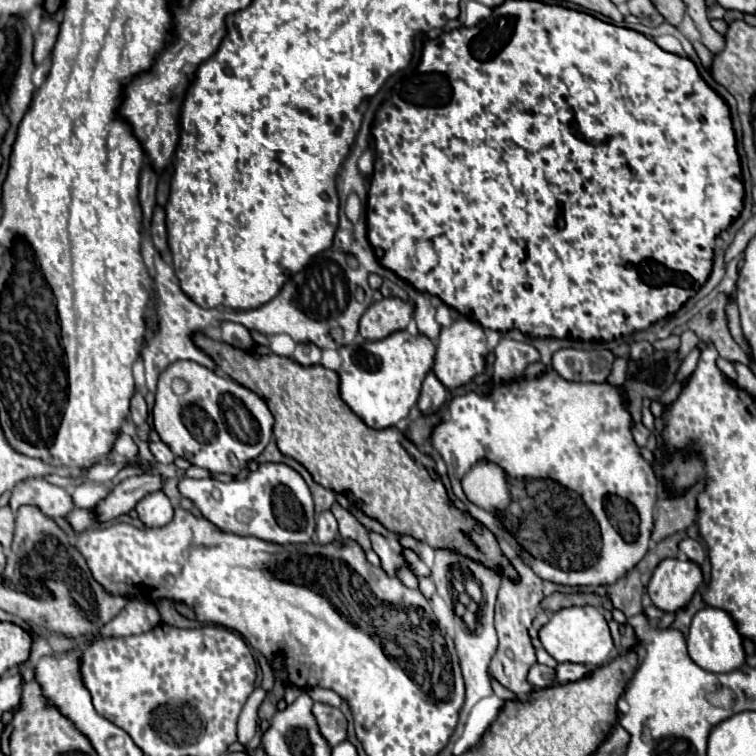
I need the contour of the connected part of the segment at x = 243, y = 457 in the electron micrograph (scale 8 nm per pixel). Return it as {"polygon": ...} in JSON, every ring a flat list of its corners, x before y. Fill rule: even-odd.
{"polygon":[[177,361,159,375,153,403,153,427,171,451,191,465,205,467,211,473,237,475,237,469,245,469,245,465,267,447,273,431,273,415,257,393,237,381,221,377,193,361],[175,377,183,379,189,387,183,395,171,391],[229,453,235,455,237,467,231,467]]}

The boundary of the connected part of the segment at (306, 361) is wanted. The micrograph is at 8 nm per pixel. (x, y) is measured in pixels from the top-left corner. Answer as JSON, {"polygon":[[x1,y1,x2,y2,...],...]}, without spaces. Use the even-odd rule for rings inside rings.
{"polygon":[[299,343,293,351,293,359,301,365,317,365,321,361,321,349,313,343]]}

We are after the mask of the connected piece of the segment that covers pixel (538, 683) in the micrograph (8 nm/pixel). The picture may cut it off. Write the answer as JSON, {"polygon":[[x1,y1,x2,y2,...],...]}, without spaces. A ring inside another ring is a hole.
{"polygon":[[535,663,535,665,531,665,531,669,527,673,527,681,533,687,549,687,551,685,551,675,553,675,553,669,551,667,541,665,541,663]]}

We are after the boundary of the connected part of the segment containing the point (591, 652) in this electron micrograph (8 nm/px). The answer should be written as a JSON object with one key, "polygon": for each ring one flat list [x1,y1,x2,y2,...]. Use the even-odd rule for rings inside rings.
{"polygon":[[591,605,565,607,565,609,551,613,549,623,539,629,539,639,545,651,559,663,571,661,571,663,581,663,593,669,593,667,605,665,615,655,615,643,609,633,607,621,603,619,601,611]]}

